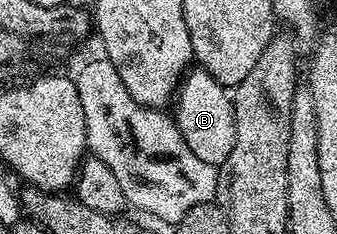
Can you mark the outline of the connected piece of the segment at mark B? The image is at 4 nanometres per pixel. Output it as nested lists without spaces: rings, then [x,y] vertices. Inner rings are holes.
[[[192,69],[183,76],[182,82],[174,96],[174,122],[176,128],[182,133],[186,145],[190,145],[190,153],[194,157],[213,165],[222,164],[230,155],[234,147],[235,139],[235,109],[233,107],[233,96],[229,88],[223,87],[210,72],[203,69]]]

